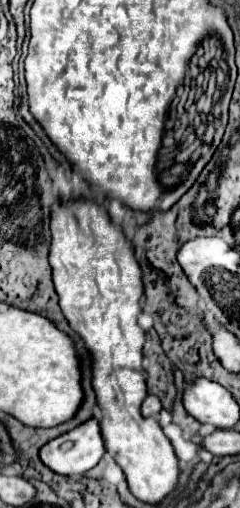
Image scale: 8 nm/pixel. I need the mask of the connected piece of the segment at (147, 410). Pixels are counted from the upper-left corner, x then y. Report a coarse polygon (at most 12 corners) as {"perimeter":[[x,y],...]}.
{"perimeter":[[148,395],[142,403],[144,417],[158,417],[158,397]]}

